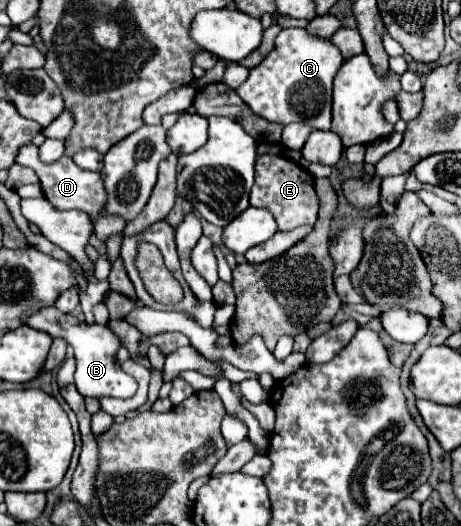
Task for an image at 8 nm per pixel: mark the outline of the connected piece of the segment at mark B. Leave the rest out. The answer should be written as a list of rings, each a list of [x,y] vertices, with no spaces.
[[[49,306],[45,310],[37,310],[33,318],[27,322],[35,330],[43,330],[53,338],[63,336],[71,346],[73,346],[74,357],[76,359],[76,371],[74,380],[79,394],[83,398],[103,398],[103,396],[113,396],[113,398],[131,398],[137,392],[137,382],[131,380],[129,374],[123,374],[115,352],[121,348],[121,340],[103,324],[87,324],[85,320],[77,320],[73,314],[61,314],[55,306]]]

